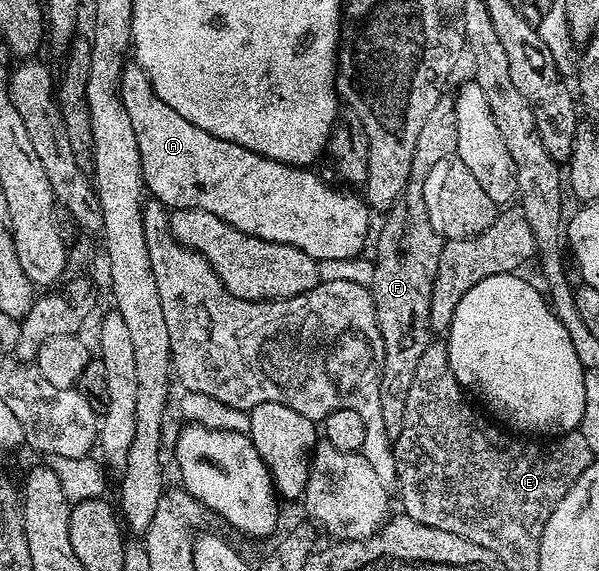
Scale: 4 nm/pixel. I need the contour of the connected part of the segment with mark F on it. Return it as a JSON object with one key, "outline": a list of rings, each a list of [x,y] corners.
{"outline":[[[442,94],[440,101],[431,109],[423,129],[419,129],[419,141],[415,145],[415,157],[411,161],[409,183],[405,193],[397,204],[384,216],[385,224],[377,235],[377,255],[375,254],[375,277],[372,293],[375,305],[375,317],[379,325],[379,333],[383,337],[383,361],[385,370],[381,373],[379,385],[379,406],[383,412],[383,425],[391,440],[397,439],[403,429],[403,413],[407,405],[407,393],[411,389],[411,381],[415,381],[415,365],[419,365],[419,357],[423,357],[423,349],[431,342],[429,313],[431,311],[431,289],[435,285],[435,273],[439,269],[439,253],[443,253],[445,240],[431,225],[431,217],[423,210],[423,181],[427,173],[431,173],[431,165],[443,161],[443,157],[451,157],[457,153],[457,108],[452,94]]]}

